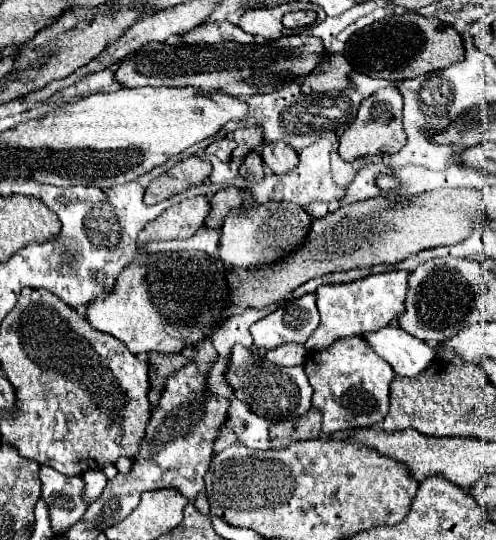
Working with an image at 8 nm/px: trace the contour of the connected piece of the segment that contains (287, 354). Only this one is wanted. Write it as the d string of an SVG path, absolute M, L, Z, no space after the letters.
M284 344L280 348L268 350L266 358L278 366L300 366L304 364L306 348L302 344Z

